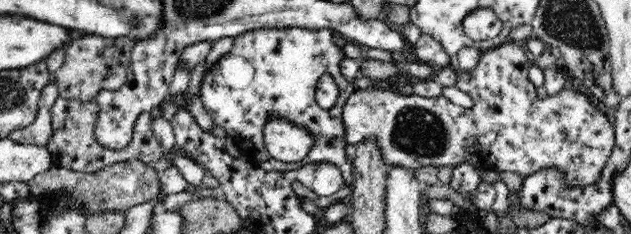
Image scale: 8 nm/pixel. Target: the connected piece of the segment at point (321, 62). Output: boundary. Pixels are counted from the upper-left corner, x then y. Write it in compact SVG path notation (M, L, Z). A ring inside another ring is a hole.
M287 27L283 29L258 29L247 31L235 38L232 50L219 62L215 62L211 66L211 70L204 74L201 82L201 90L199 90L200 99L203 102L205 111L209 113L215 125L225 129L227 135L232 136L241 156L245 156L257 168L261 168L266 172L290 173L291 171L300 170L307 164L321 164L327 162L339 168L343 175L344 184L335 192L334 195L323 196L317 194L309 187L305 187L301 182L297 181L292 184L293 190L299 197L311 198L318 208L326 208L341 201L345 196L352 194L353 184L353 164L345 155L346 138L344 133L344 124L342 119L343 108L347 98L353 93L353 87L349 86L349 82L341 76L341 60L344 54L341 54L341 48L333 42L335 32L330 29L307 30L303 27ZM329 74L339 87L339 98L333 108L323 109L316 102L317 81L321 76ZM269 117L285 117L301 127L305 127L311 135L313 135L313 146L309 150L307 156L301 162L293 162L286 164L271 157L264 143L264 124Z

